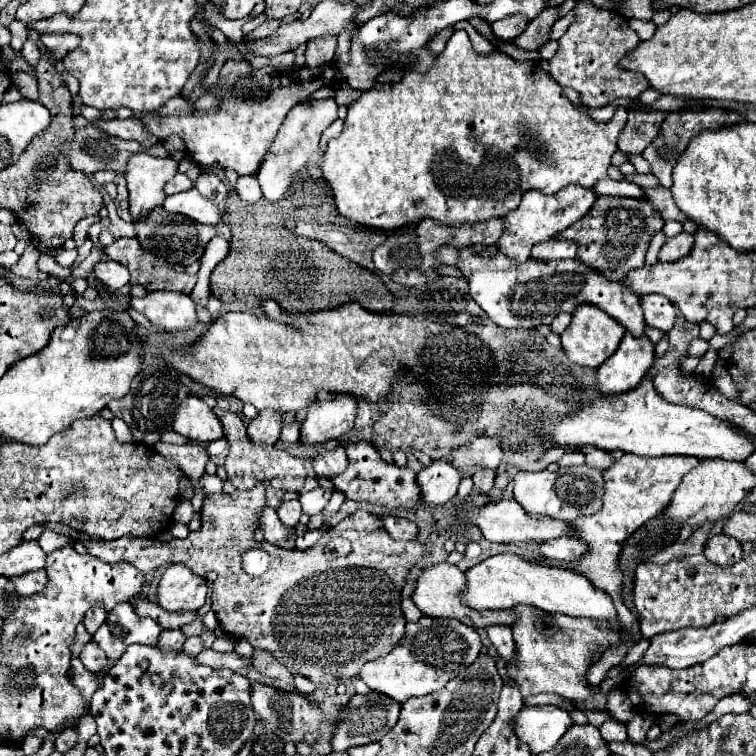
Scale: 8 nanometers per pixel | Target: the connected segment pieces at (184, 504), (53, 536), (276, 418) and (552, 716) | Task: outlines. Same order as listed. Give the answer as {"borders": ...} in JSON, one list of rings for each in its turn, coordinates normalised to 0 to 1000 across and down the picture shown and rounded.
{"borders":[[[[239,663],[231,672],[229,688],[238,692],[250,692],[255,684],[255,671],[250,663]]],[[[60,702],[54,710],[52,710],[52,721],[60,731],[67,731],[73,729],[75,724],[81,726],[81,721],[97,721],[99,713],[94,713],[91,708],[81,708],[81,705],[73,705],[73,702]]],[[[348,541],[343,549],[327,562],[327,573],[337,586],[364,589],[369,583],[369,567],[374,565],[374,546],[364,546],[361,541]]],[[[705,933],[692,935],[676,954],[676,964],[687,980],[697,983],[705,999],[734,991],[734,983],[755,962],[755,948],[747,938],[734,933]]]]}

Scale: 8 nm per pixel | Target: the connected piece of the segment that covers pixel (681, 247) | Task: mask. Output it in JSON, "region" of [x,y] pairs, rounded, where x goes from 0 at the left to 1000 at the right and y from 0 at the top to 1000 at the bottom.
{"region":[[[901,306],[898,311],[882,316],[882,321],[872,332],[872,345],[896,345],[898,340],[906,340],[917,327],[917,311]]]}

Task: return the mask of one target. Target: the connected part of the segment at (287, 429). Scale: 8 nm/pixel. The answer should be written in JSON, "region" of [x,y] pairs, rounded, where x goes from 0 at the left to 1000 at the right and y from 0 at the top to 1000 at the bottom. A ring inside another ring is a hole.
{"region":[[[390,557],[390,560],[385,560],[385,562],[377,562],[377,565],[372,567],[372,583],[377,583],[377,586],[390,586],[390,583],[396,583],[396,567],[398,567],[398,560],[396,560],[396,557]]]}

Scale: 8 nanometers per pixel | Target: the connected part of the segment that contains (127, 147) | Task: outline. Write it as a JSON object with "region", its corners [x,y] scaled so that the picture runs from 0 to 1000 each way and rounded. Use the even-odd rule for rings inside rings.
{"region":[[[112,165],[112,168],[104,168],[99,171],[99,181],[94,187],[89,187],[89,192],[78,192],[78,200],[91,210],[91,218],[99,224],[99,226],[110,226],[115,231],[123,231],[128,226],[136,226],[136,224],[147,224],[147,226],[165,226],[165,218],[168,218],[168,210],[171,205],[176,202],[200,202],[200,205],[210,205],[210,208],[221,208],[221,200],[216,197],[213,189],[202,192],[200,197],[192,197],[189,192],[179,189],[179,187],[165,187],[165,184],[157,184],[157,181],[147,181],[131,171],[126,171],[123,165]]]}

